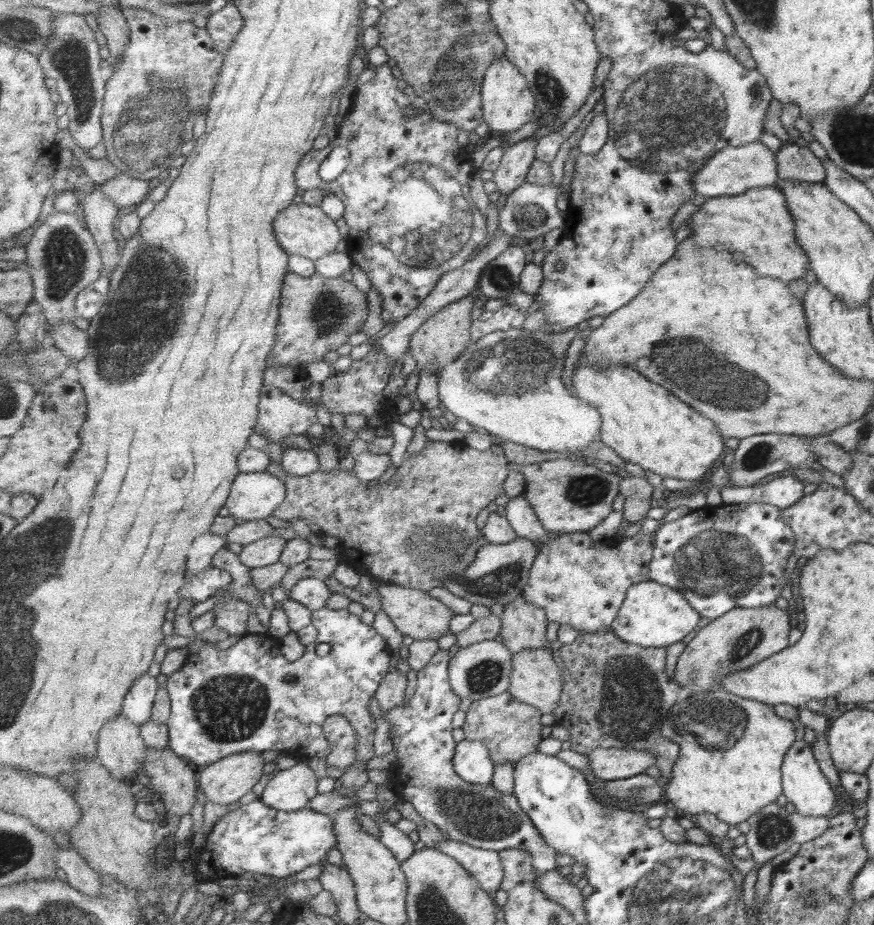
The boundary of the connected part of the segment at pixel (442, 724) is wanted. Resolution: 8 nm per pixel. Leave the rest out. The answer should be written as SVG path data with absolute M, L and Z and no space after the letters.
M439 650L432 662L425 666L425 670L416 671L419 674L417 692L413 700L409 700L409 705L401 705L396 708L394 715L388 718L390 730L392 730L392 744L398 759L392 766L395 777L392 780L395 794L412 804L414 810L425 820L432 822L439 830L448 832L448 839L460 840L476 846L501 852L508 848L525 849L532 854L533 864L538 872L551 872L558 870L557 856L559 852L553 845L550 845L545 837L537 830L532 818L521 808L520 801L515 793L504 793L493 784L473 784L465 781L457 774L454 768L454 758L458 742L453 731L453 718L455 712L459 712L461 697L453 691L451 685L451 666L449 650Z

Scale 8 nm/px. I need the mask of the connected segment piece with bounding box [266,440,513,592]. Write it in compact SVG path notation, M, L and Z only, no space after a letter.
M456 440L453 442L429 441L421 452L410 457L406 456L390 480L373 487L369 486L368 482L361 480L356 475L354 469L346 470L339 468L338 464L332 471L326 472L325 470L319 469L307 476L291 476L284 469L282 461L271 461L266 468L266 472L273 474L273 476L279 476L281 480L286 482L286 487L288 488L284 503L273 514L275 517L289 522L301 518L307 524L313 522L318 526L319 530L330 536L338 536L341 538L339 548L343 554L348 556L347 560L341 560L341 562L347 561L359 569L360 572L368 573L371 577L377 578L385 582L385 584L395 583L407 588L417 588L429 592L435 586L443 587L444 580L446 580L449 574L464 574L467 568L469 568L469 565L477 558L481 548L488 543L487 537L479 527L478 516L495 498L499 498L505 492L503 484L505 484L505 480L509 476L509 469L512 469L511 464L513 463L507 460L503 448L499 445L493 445L489 450L483 451L477 450L472 446L467 446L464 440Z

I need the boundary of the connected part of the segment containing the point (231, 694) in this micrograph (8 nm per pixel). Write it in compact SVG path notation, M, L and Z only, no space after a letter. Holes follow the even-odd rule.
M325 606L312 611L312 618L312 624L319 630L318 640L307 647L295 662L289 662L281 654L279 640L261 633L248 633L227 650L217 650L212 643L191 654L185 666L169 677L165 686L172 703L172 712L166 722L170 728L170 749L200 768L247 751L277 750L287 753L303 750L308 757L326 758L331 754L332 746L324 735L325 721L328 716L342 714L349 719L360 740L355 746L355 762L351 768L360 768L369 762L375 756L375 718L369 702L376 697L382 680L388 676L394 650L372 625L363 624L359 615L349 612L348 608L333 610ZM321 643L328 643L331 647L326 656L317 654L317 646Z

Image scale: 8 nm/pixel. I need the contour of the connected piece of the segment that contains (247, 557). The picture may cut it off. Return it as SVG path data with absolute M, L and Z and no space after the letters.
M279 536L261 538L251 544L242 546L238 554L240 562L249 568L259 568L280 562L288 540Z

